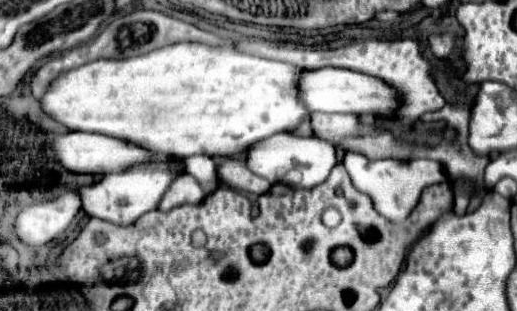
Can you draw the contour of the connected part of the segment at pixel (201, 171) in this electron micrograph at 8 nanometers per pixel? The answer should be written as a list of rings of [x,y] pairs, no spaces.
[[[191,156],[185,160],[185,172],[195,176],[207,192],[215,190],[215,162],[209,156]]]

